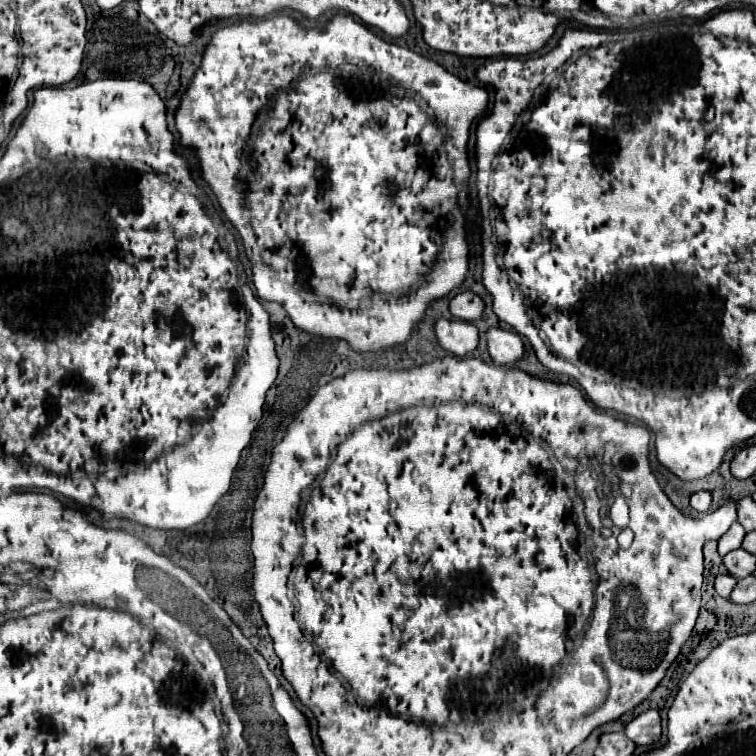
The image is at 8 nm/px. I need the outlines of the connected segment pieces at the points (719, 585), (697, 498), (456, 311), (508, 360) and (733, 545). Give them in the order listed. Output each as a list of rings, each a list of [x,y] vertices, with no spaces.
[[[730,574],[716,576],[716,592],[718,592],[722,598],[730,598],[734,586],[736,586],[736,578],[734,578],[734,576],[730,576]]]
[[[694,492],[690,496],[690,506],[698,512],[706,512],[710,508],[710,502],[712,502],[712,496],[710,492]]]
[[[462,292],[450,300],[452,316],[460,320],[478,320],[484,312],[484,300],[474,292]]]
[[[490,328],[488,330],[488,352],[494,364],[508,366],[524,358],[524,344],[518,334],[502,330],[502,328]]]
[[[734,522],[732,528],[730,528],[730,530],[728,530],[720,540],[718,540],[718,552],[720,552],[720,556],[724,556],[724,554],[730,552],[730,550],[740,548],[744,536],[746,536],[744,528],[742,528],[738,522]]]

